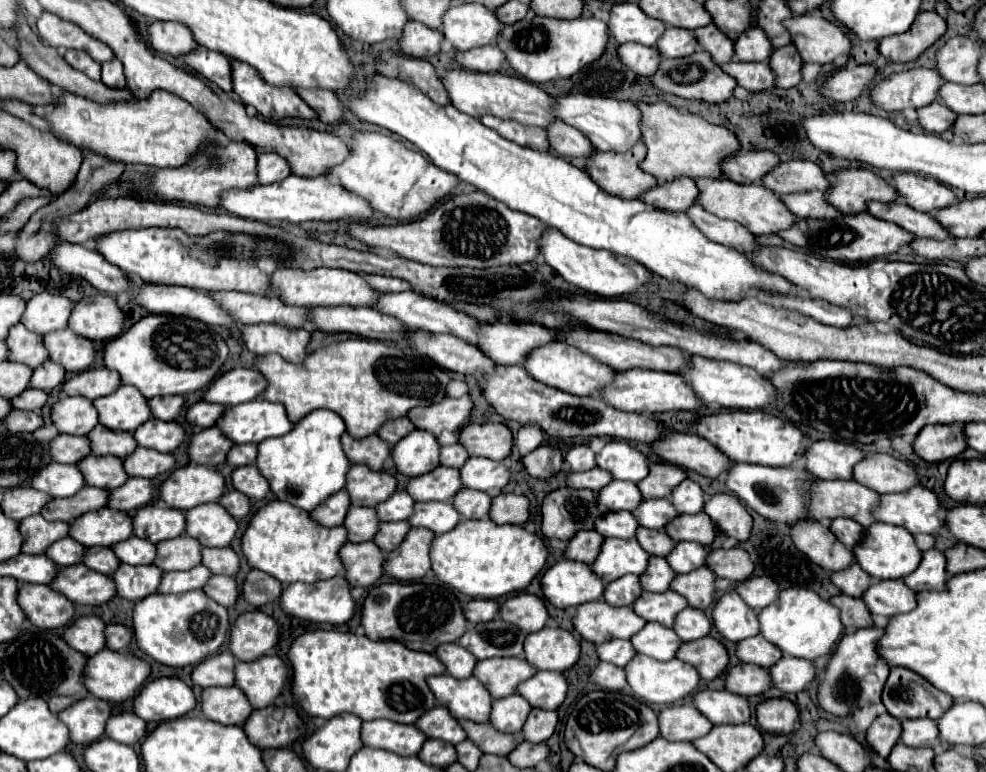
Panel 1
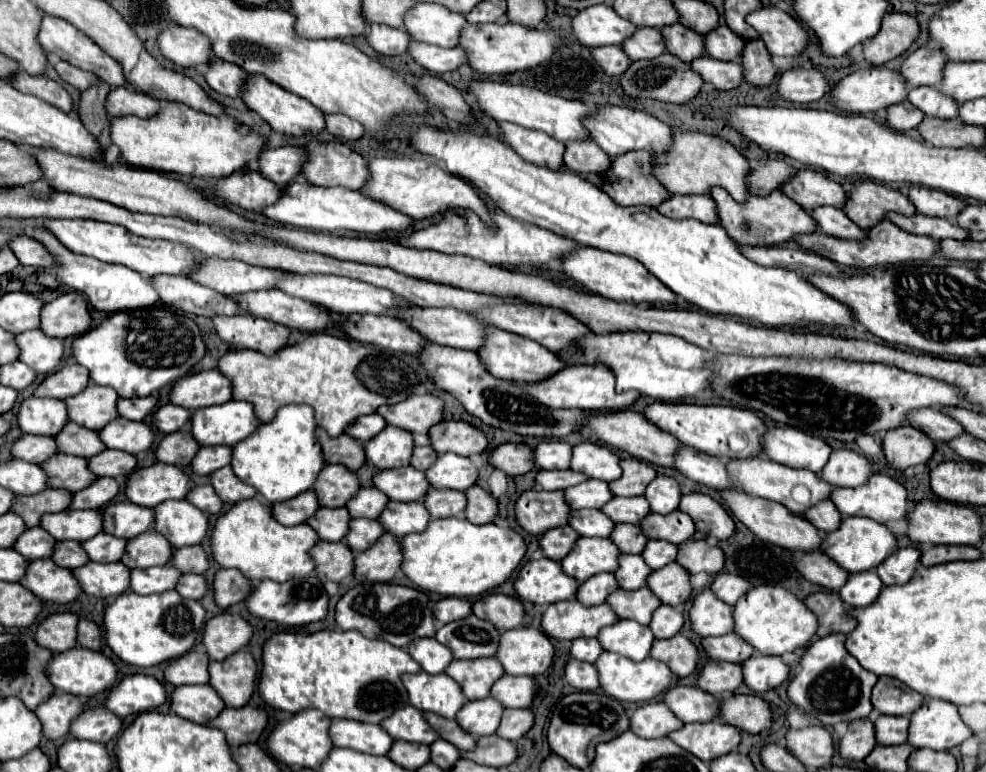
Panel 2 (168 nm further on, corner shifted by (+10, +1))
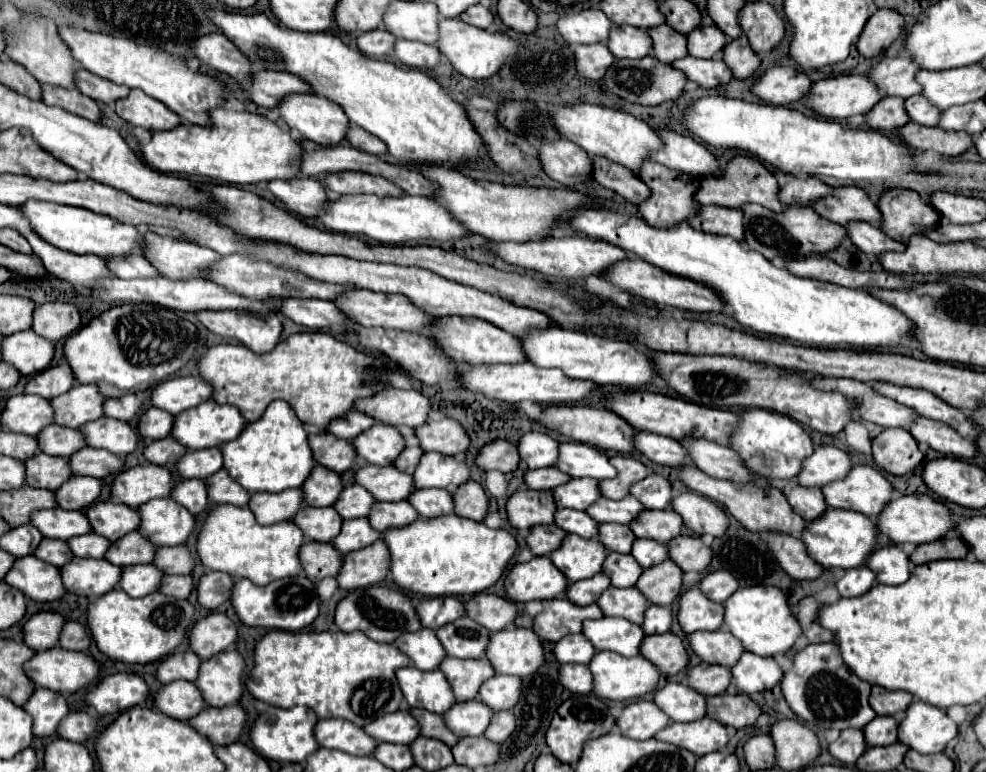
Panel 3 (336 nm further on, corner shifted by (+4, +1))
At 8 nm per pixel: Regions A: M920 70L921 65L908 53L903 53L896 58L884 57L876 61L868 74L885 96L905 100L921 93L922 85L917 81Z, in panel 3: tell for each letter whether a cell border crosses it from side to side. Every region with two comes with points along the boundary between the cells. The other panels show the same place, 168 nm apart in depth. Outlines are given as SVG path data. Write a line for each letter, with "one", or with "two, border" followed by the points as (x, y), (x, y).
A: one

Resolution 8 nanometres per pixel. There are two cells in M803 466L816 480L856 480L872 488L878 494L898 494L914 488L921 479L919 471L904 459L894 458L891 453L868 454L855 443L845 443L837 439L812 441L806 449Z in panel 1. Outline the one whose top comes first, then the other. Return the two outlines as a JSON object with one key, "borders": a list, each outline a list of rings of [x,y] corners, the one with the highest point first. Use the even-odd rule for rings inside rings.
{"borders":[[[[822,439],[810,442],[803,466],[816,480],[848,481],[854,479],[854,467],[865,456],[858,444]]],[[[891,453],[868,454],[854,467],[854,479],[859,484],[872,488],[878,494],[898,494],[914,488],[921,479],[919,471],[904,459],[894,458]]]]}

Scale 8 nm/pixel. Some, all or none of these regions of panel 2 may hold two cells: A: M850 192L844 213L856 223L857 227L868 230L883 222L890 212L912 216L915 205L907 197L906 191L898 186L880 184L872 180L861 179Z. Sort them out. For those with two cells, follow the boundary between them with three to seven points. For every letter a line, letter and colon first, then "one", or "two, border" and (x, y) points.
A: one

